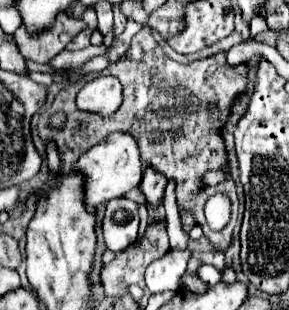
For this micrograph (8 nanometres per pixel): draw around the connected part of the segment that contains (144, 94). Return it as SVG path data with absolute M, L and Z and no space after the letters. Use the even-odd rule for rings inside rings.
M142 28L134 38L128 48L128 52L118 60L112 62L102 74L112 74L120 80L124 88L124 102L122 106L108 118L100 114L90 114L90 112L80 112L76 106L76 94L82 88L84 82L92 80L96 74L82 76L78 82L66 86L60 90L50 104L50 108L40 116L38 122L38 132L42 142L46 144L48 140L54 140L58 144L58 152L64 164L64 170L68 172L74 168L74 162L84 154L88 148L98 144L102 138L106 138L112 132L128 132L130 136L136 138L142 154L142 162L154 166L158 172L166 178L176 180L176 196L178 196L178 206L188 208L196 220L198 226L202 226L204 236L210 238L216 250L224 252L230 244L232 230L236 218L228 226L224 226L220 232L212 232L210 226L206 224L204 218L204 204L208 200L208 190L200 190L200 180L204 172L220 168L228 172L228 182L226 182L226 194L232 200L232 206L236 206L236 186L230 178L230 164L228 156L224 150L224 142L220 136L220 128L226 124L228 118L228 106L230 102L246 90L246 66L230 66L226 62L224 54L216 54L206 60L190 62L190 64L178 64L166 58L156 44L152 30ZM54 112L62 112L66 116L66 122L60 128L54 128L48 120L52 118ZM84 124L84 130L76 126Z

